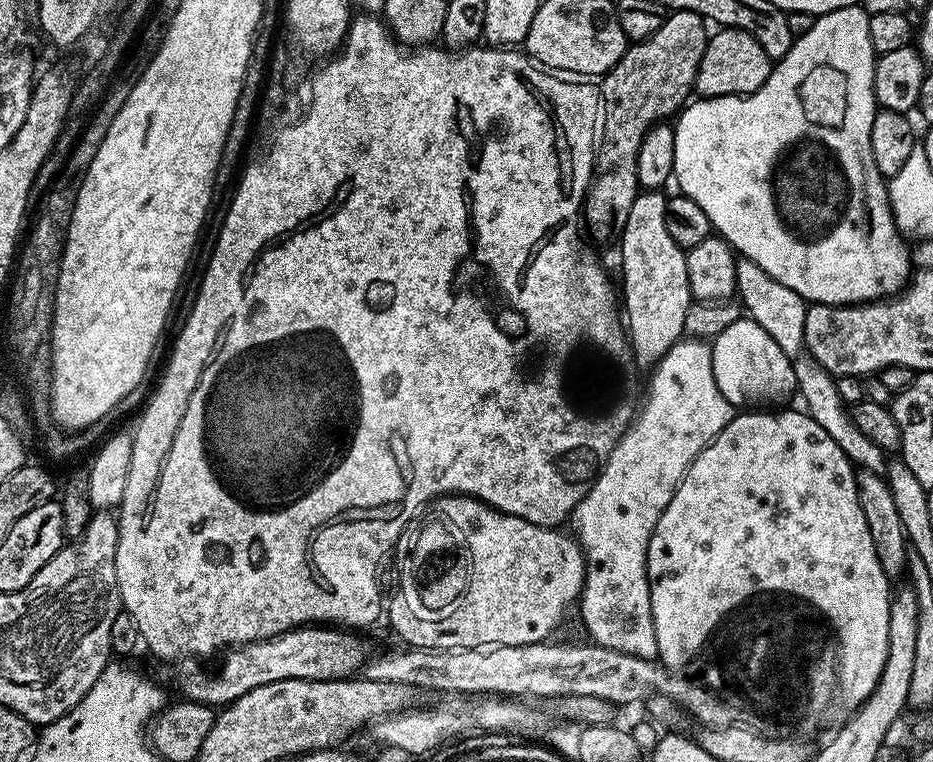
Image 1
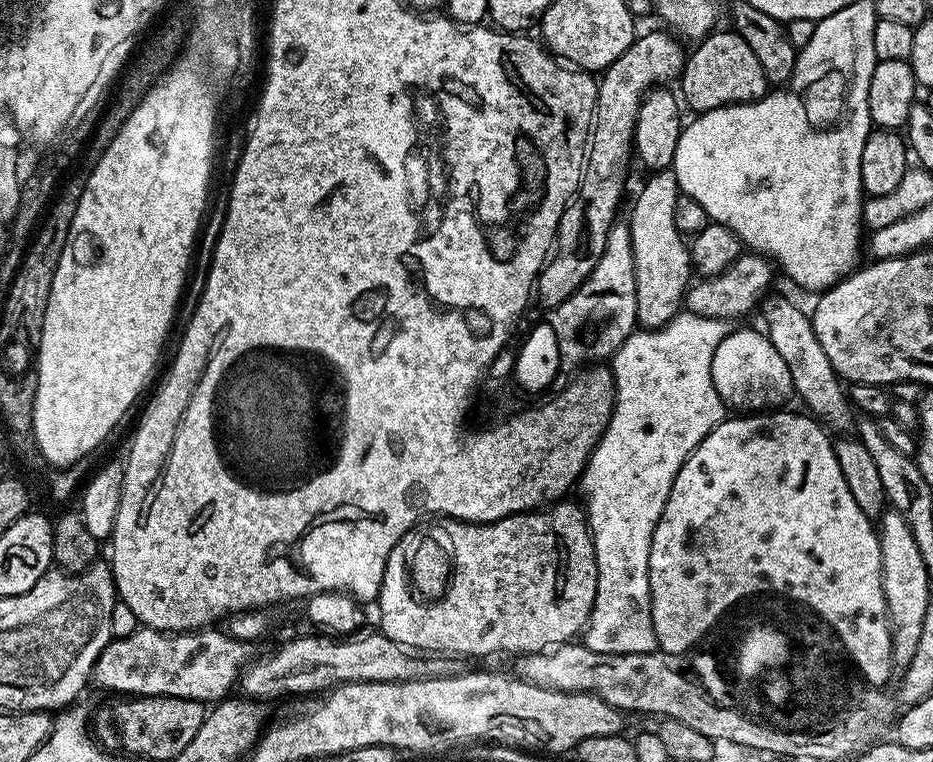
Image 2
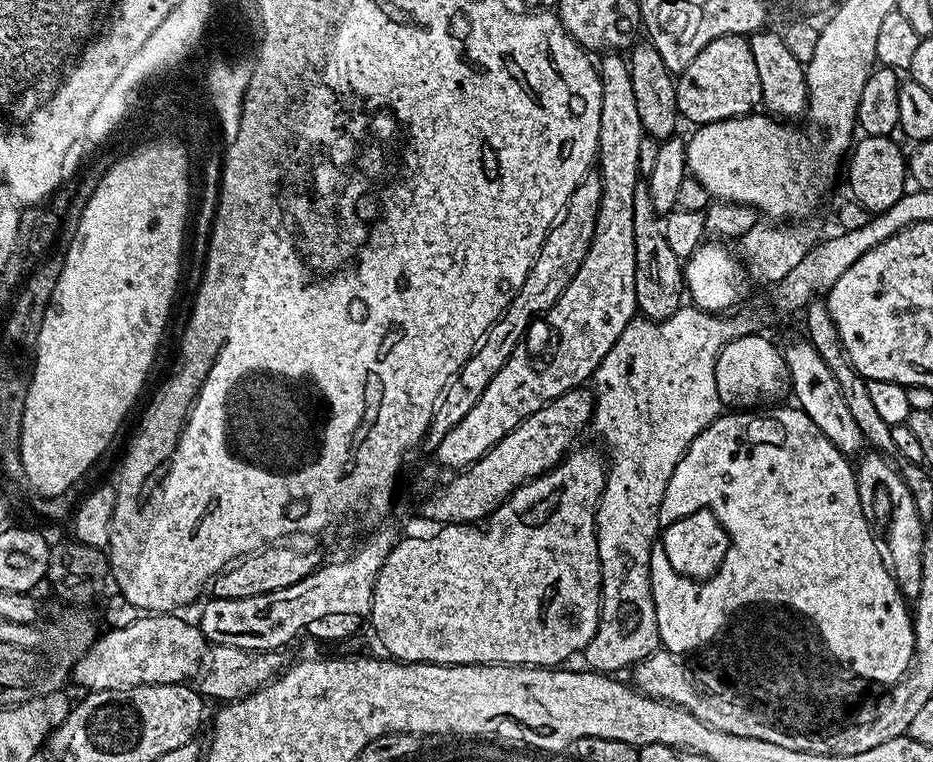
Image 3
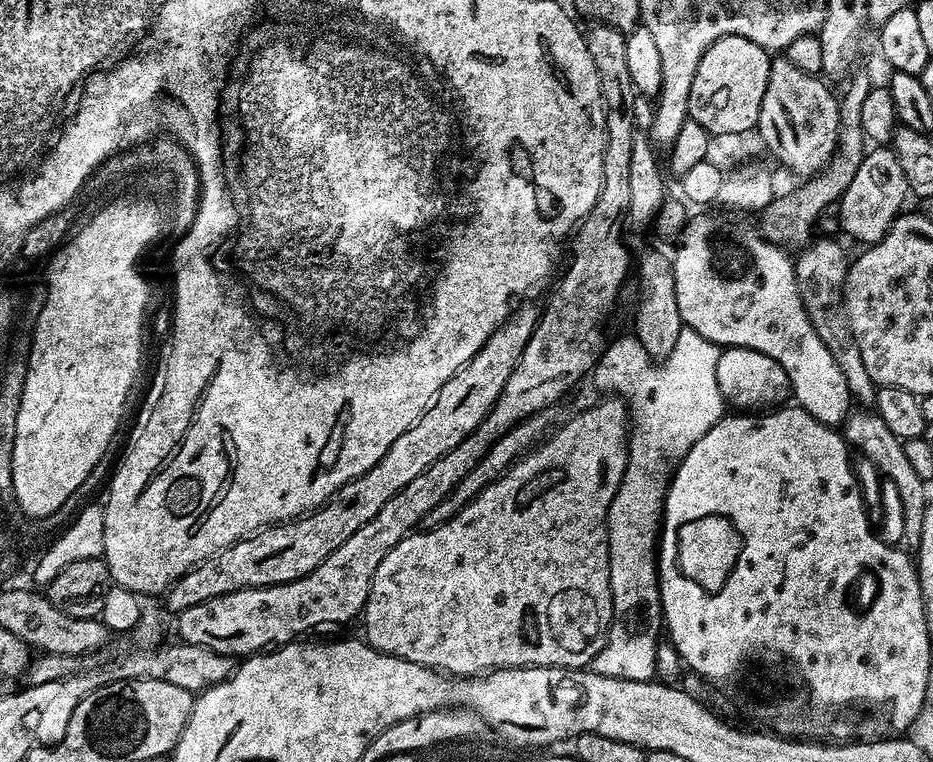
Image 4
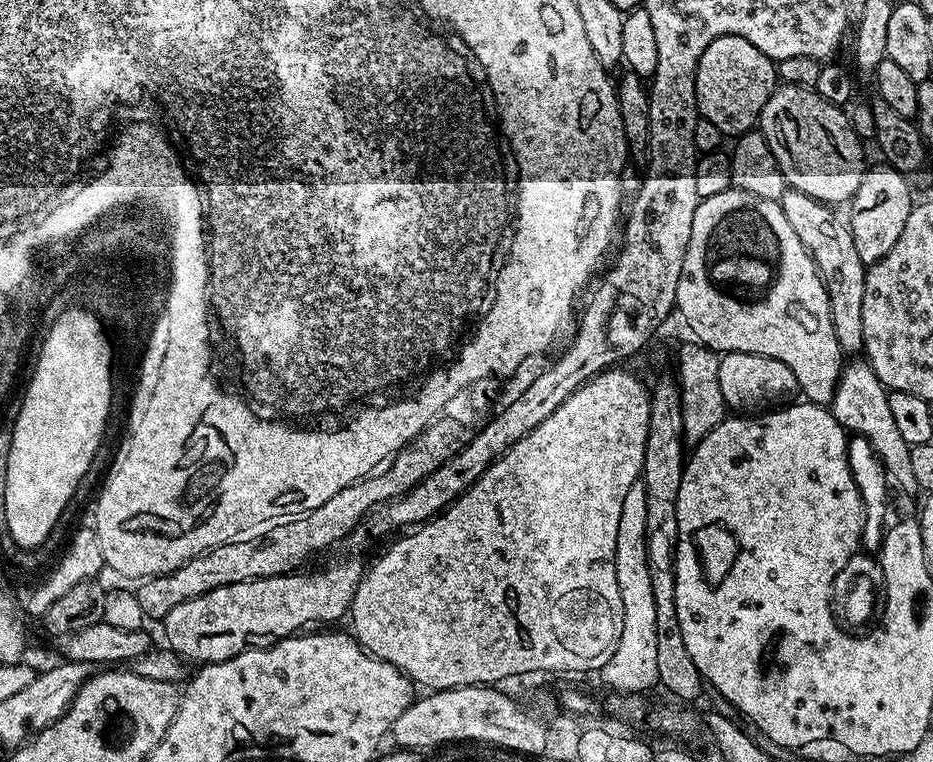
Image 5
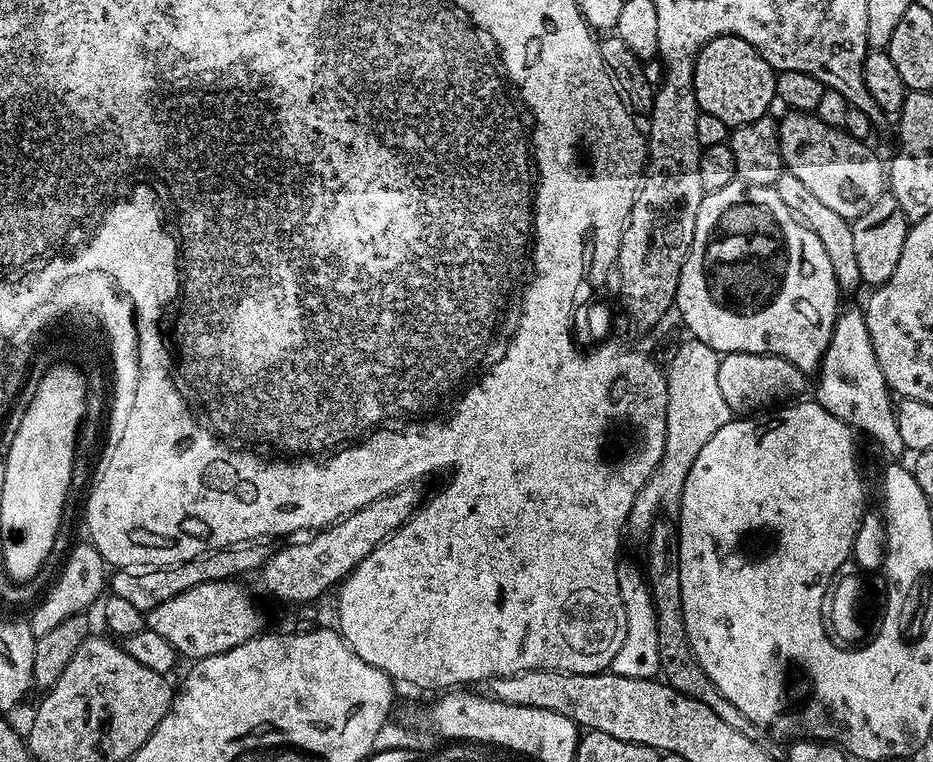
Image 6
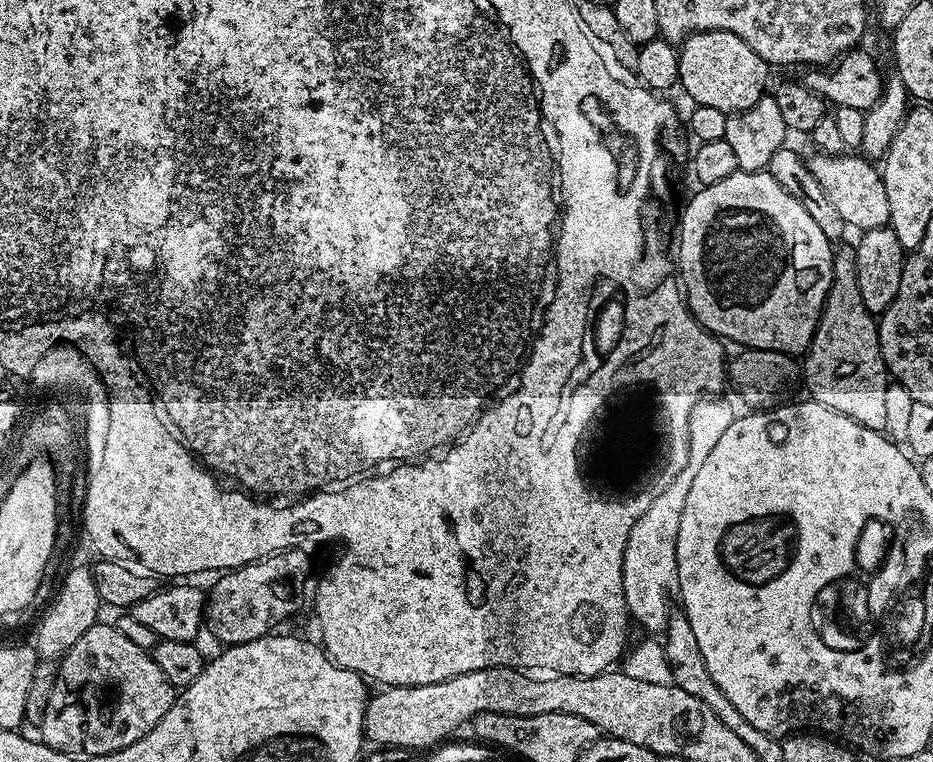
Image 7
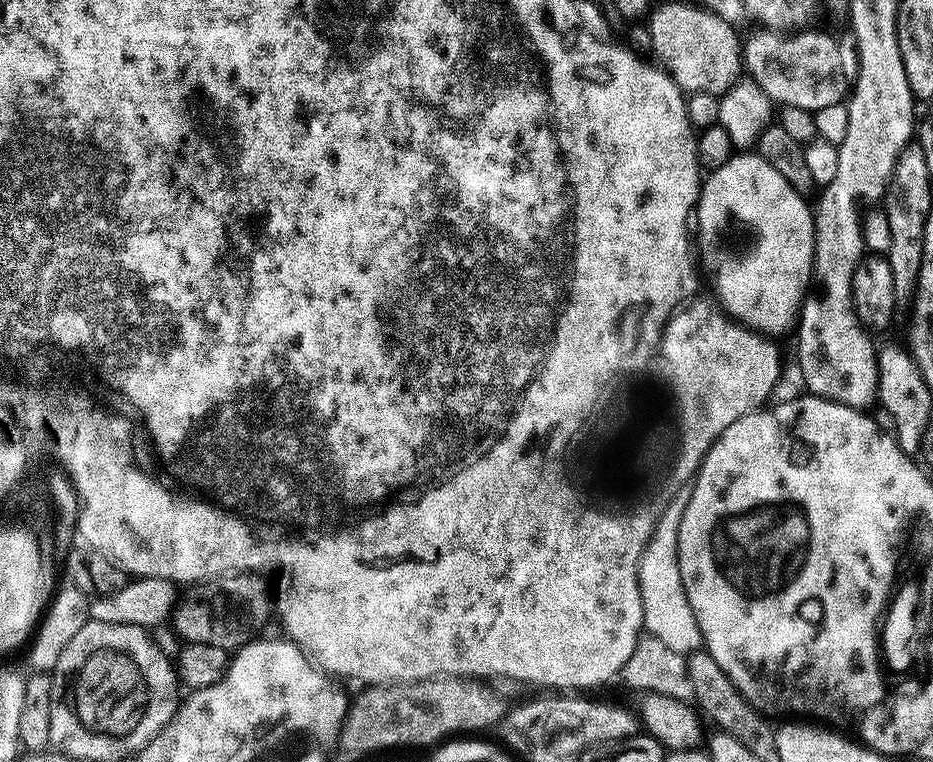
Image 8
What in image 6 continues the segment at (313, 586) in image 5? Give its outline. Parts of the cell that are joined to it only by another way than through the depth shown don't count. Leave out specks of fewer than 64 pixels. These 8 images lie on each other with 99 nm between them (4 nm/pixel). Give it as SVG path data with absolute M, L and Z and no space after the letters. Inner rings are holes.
M215 580L182 590L178 598L169 598L162 606L154 606L146 614L146 626L154 630L181 657L192 656L193 661L205 660L208 656L222 654L242 642L261 635L264 620L252 601L252 596L236 580Z

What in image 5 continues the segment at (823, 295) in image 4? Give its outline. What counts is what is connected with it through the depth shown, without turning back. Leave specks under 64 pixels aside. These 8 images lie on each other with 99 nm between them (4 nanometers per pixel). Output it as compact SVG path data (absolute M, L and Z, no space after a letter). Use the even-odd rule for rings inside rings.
M788 188L778 203L782 206L786 219L790 221L794 234L798 234L802 246L806 246L816 272L826 286L826 298L830 302L830 322L834 322L834 338L838 338L841 353L863 353L862 294L866 290L866 265L862 258L858 258L851 230L841 217L839 220L832 213L835 211L829 205L810 198L810 194L802 194L797 188Z

